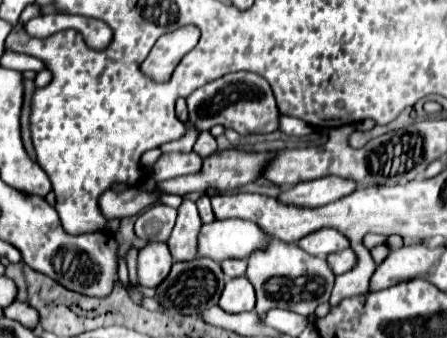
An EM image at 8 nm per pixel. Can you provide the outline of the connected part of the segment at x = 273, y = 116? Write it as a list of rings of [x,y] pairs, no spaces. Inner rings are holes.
[[[239,71],[239,73],[229,73],[227,77],[221,77],[221,79],[215,79],[207,85],[203,85],[203,89],[197,89],[197,93],[191,93],[191,97],[187,97],[187,105],[189,105],[191,127],[187,127],[187,131],[181,139],[165,143],[161,147],[163,153],[171,153],[171,151],[189,153],[197,141],[197,135],[201,131],[209,131],[215,125],[223,125],[225,129],[233,129],[239,135],[273,133],[279,129],[279,115],[281,113],[275,105],[273,91],[271,91],[269,83],[255,73]]]

